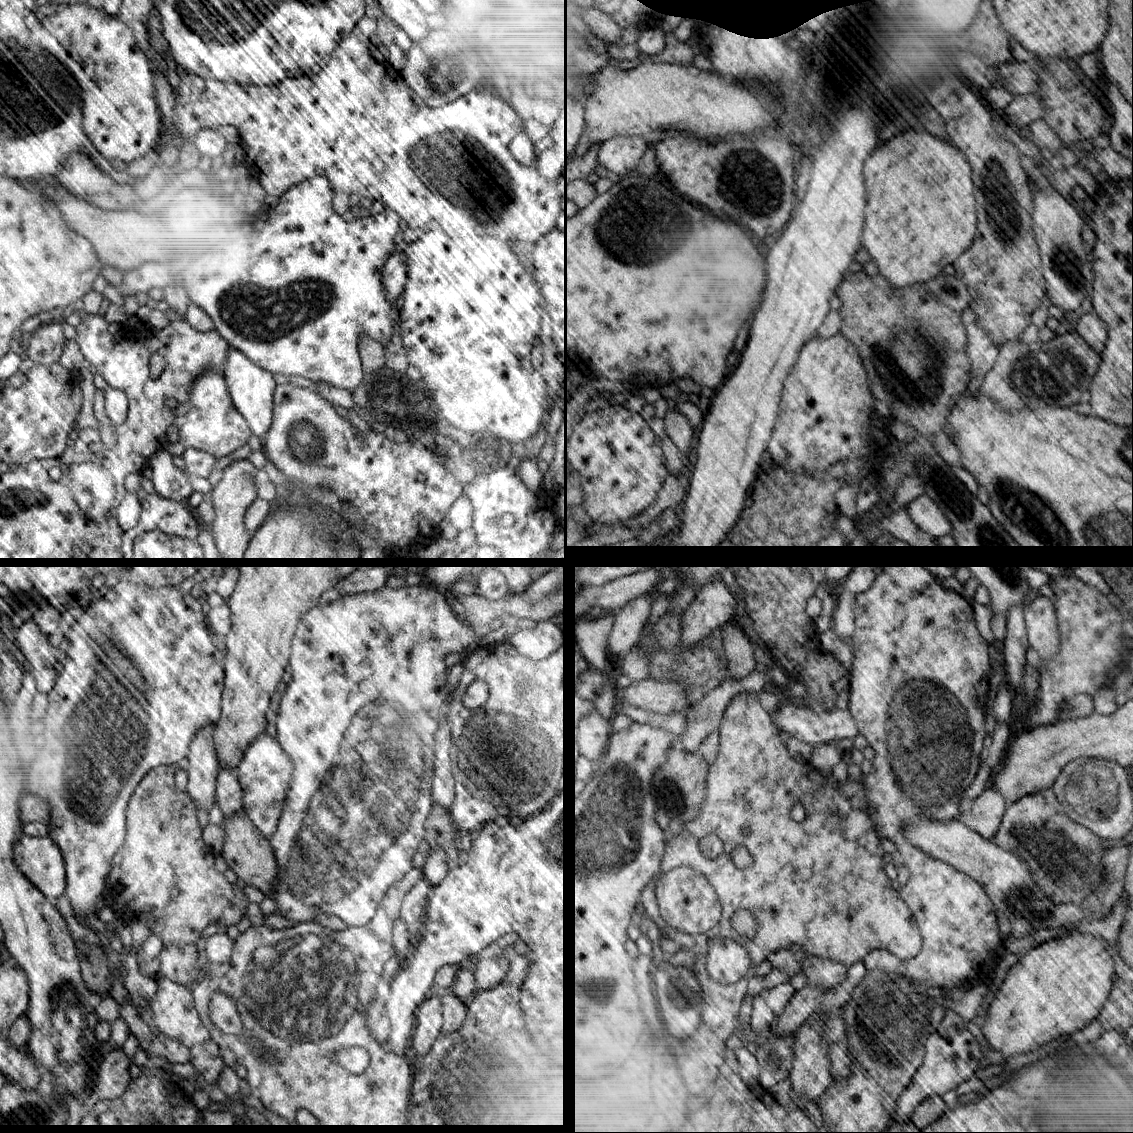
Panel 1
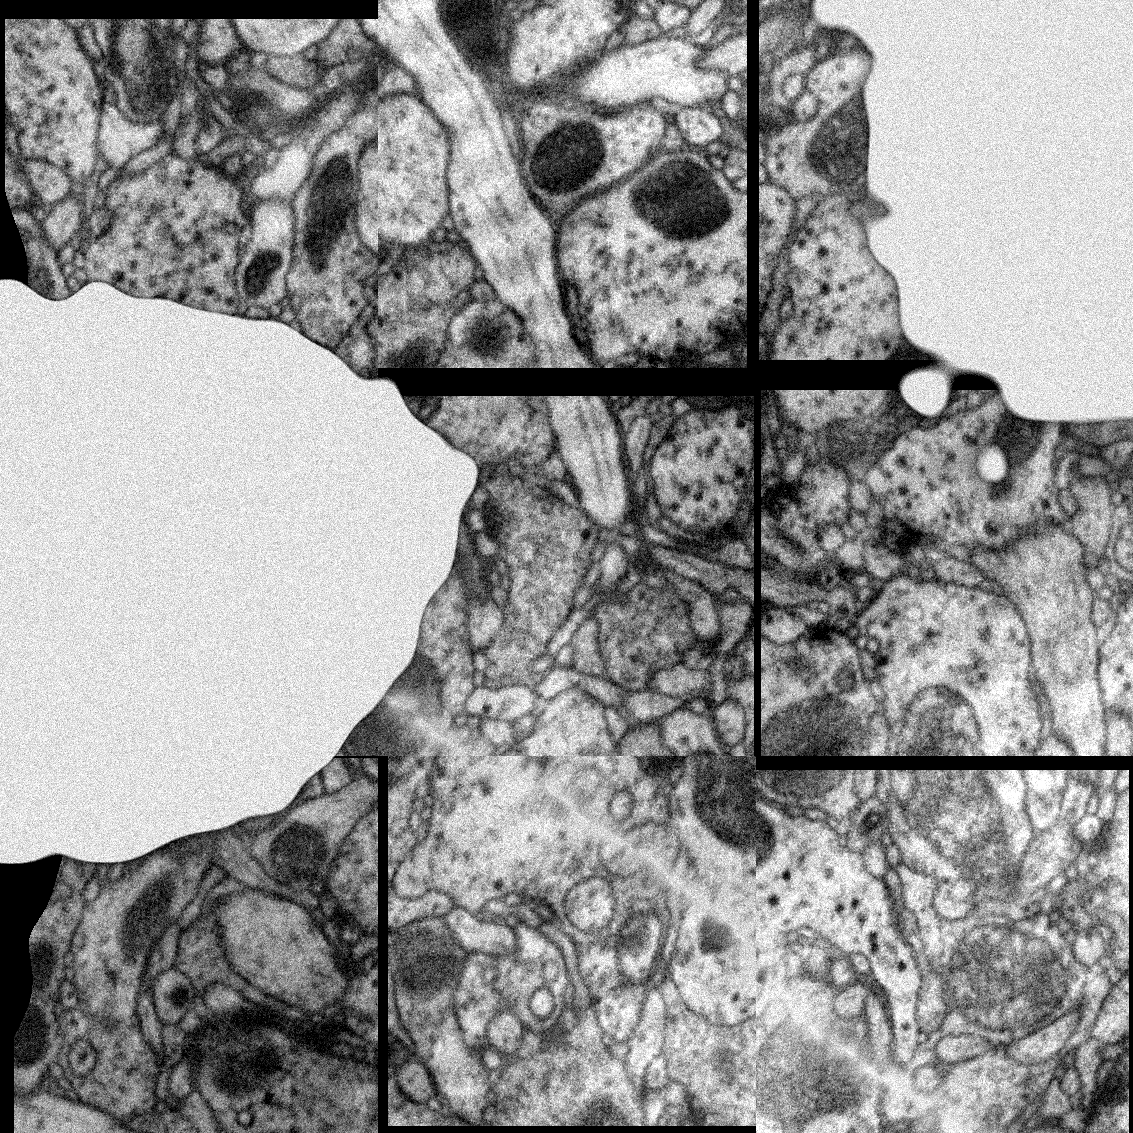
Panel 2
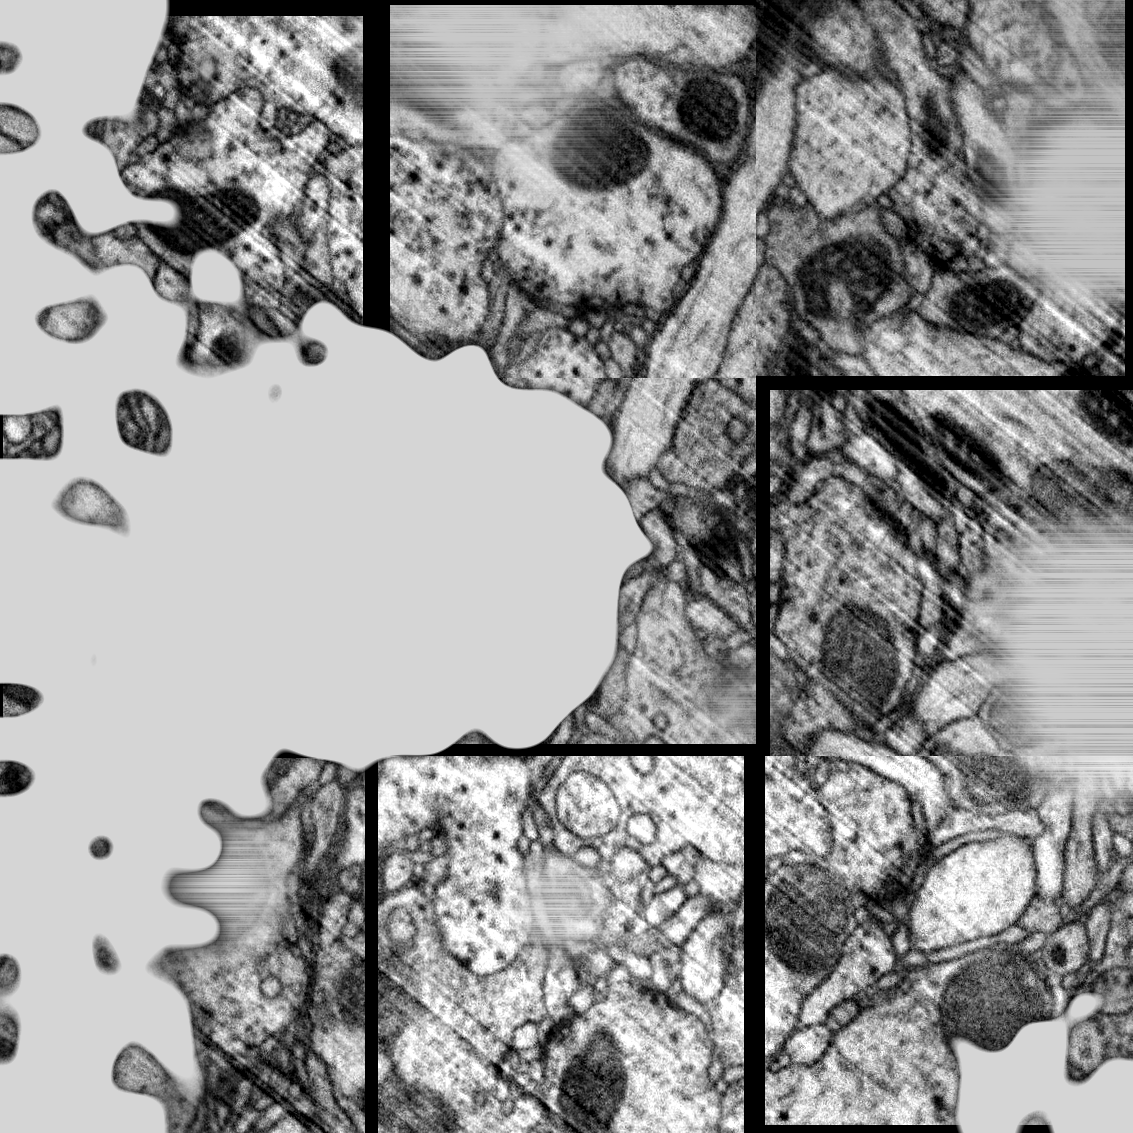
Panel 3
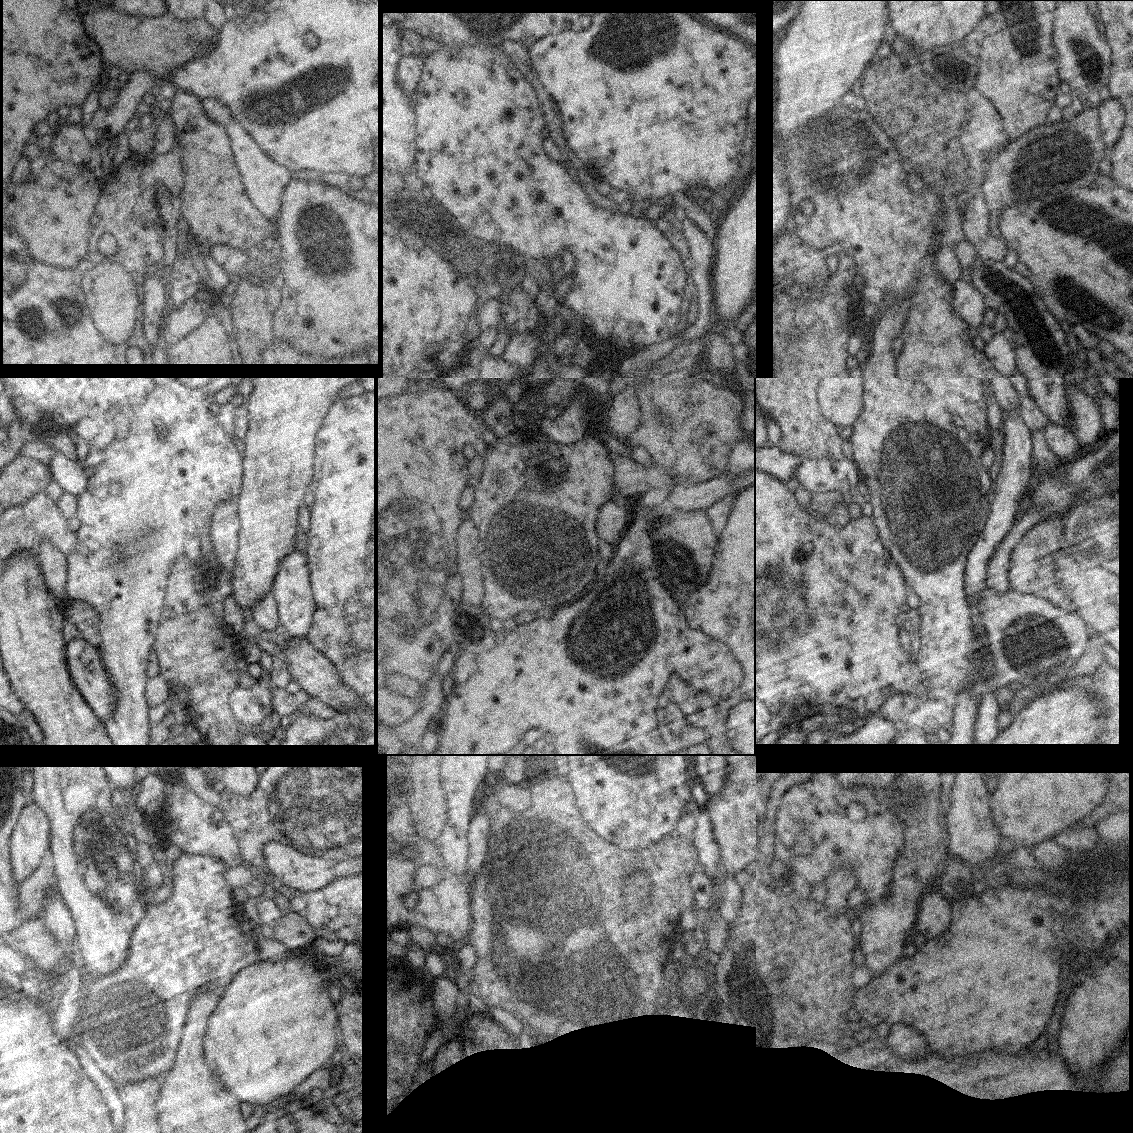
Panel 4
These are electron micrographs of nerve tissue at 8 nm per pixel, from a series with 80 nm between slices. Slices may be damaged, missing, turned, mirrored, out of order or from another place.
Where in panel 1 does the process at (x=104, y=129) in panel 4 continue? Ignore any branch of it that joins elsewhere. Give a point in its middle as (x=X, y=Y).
(x=295, y=288)

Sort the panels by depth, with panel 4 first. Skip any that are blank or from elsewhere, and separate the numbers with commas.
4, 2, 1, 3

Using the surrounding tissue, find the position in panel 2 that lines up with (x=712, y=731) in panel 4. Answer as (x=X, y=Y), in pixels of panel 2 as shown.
(x=633, y=904)

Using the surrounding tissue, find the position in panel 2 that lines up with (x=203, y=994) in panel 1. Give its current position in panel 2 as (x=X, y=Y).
(x=1101, y=988)

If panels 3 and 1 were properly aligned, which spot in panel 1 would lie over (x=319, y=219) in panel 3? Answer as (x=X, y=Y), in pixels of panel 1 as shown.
(x=392, y=306)

